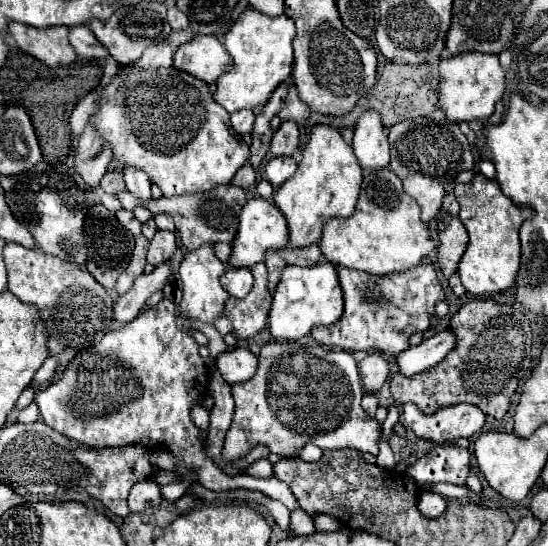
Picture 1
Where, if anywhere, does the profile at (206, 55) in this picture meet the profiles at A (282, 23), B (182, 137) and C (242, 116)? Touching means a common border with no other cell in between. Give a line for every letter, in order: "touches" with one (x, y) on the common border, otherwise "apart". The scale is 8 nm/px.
A: touches (231, 59)
B: touches (190, 74)
C: apart

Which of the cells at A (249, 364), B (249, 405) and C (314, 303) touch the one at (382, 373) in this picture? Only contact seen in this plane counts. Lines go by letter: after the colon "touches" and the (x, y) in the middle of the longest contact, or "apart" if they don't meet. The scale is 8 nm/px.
A: apart
B: touches (360, 378)
C: apart

